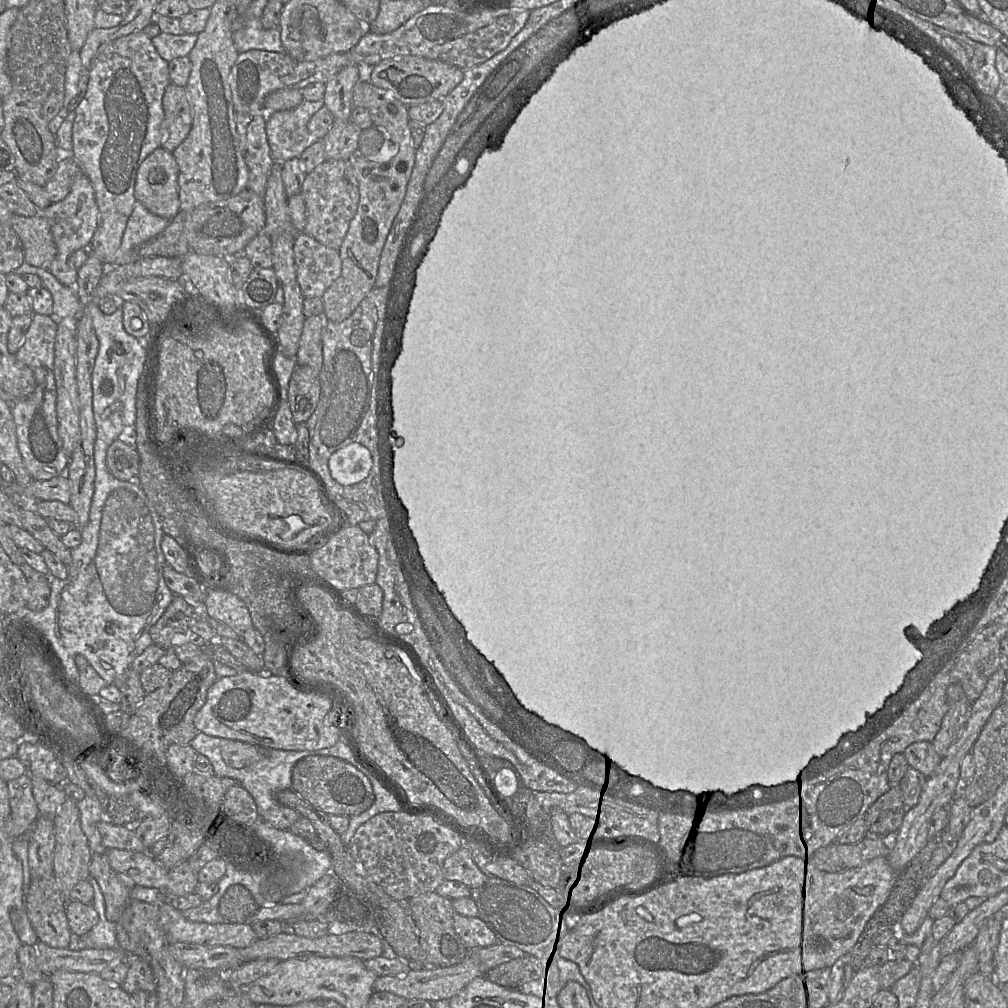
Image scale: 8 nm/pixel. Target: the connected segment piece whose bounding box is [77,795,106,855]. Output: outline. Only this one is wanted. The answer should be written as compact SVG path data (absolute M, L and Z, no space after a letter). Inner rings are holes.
M86 795L84 799L77 802L77 807L81 829L87 837L92 855L106 853L97 829L97 824L104 820L104 811L100 803L95 798Z

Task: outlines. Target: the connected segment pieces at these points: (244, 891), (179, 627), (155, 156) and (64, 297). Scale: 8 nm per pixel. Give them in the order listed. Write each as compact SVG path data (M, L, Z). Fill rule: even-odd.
M241 884L229 886L218 905L219 913L225 919L225 923L246 923L258 908L250 891Z
M174 595L163 615L150 628L154 644L172 648L171 639L176 633L191 631L192 622L204 615L203 606L196 606L183 596Z
M162 146L140 164L135 198L151 213L170 221L180 211L178 164L172 152Z
M24 262L13 272L18 275L37 275L53 298L53 315L51 317L58 323L64 318L75 318L81 314L83 305L76 292L76 288L63 285L46 267L35 267Z

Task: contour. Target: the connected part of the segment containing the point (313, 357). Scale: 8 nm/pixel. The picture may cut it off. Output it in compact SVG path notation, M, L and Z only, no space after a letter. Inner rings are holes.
M323 313L305 319L296 354L298 366L309 366L320 372L323 362L322 331L326 322Z

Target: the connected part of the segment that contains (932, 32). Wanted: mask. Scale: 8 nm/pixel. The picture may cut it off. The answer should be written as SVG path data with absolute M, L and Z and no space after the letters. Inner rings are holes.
M905 11L906 20L926 32L950 52L988 96L995 96L1000 85L996 68L997 48L976 42L968 36L937 26Z

